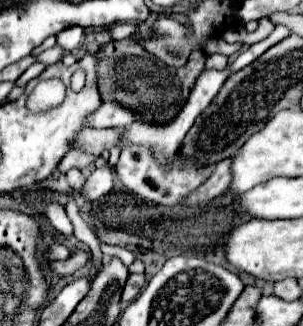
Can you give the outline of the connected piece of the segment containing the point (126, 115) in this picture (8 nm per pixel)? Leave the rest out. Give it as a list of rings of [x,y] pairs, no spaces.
[[[115,101],[103,103],[89,117],[89,123],[95,129],[101,129],[101,127],[127,127],[135,121],[139,121],[139,117],[135,117],[135,113],[131,113],[131,109],[123,109],[123,105],[115,105]]]

